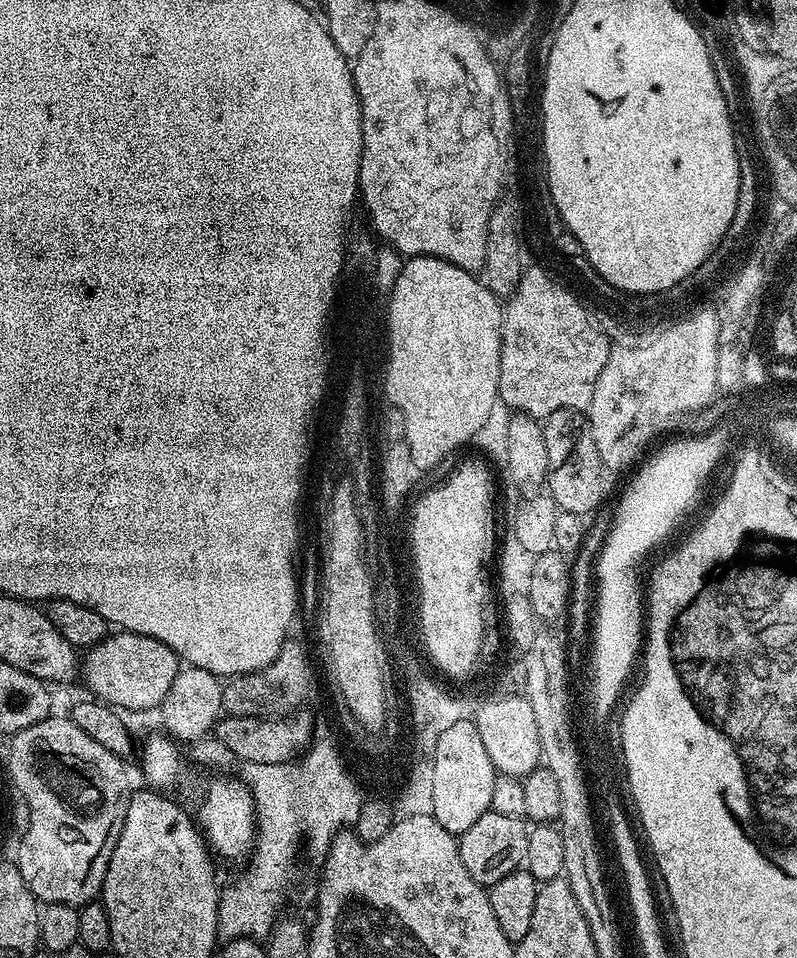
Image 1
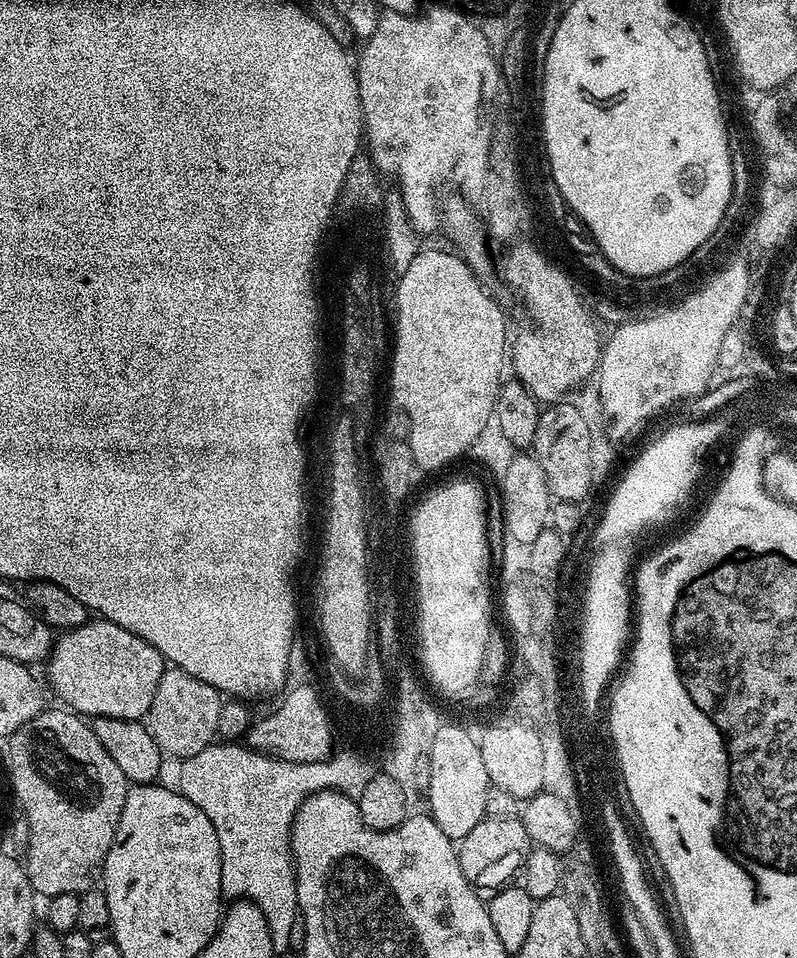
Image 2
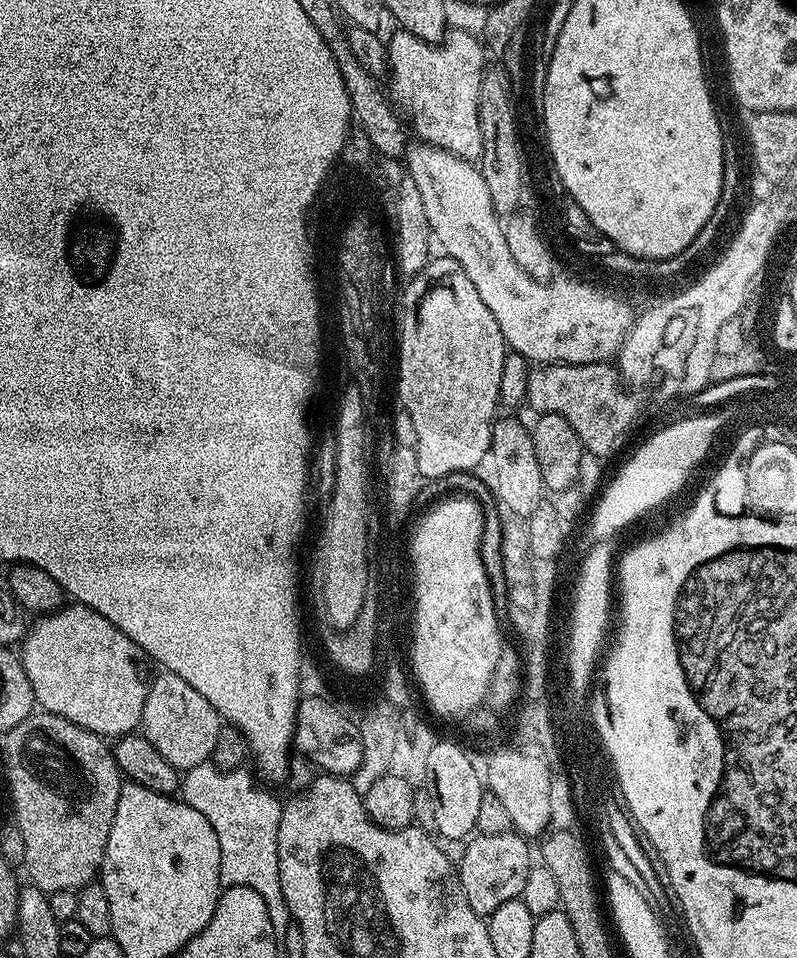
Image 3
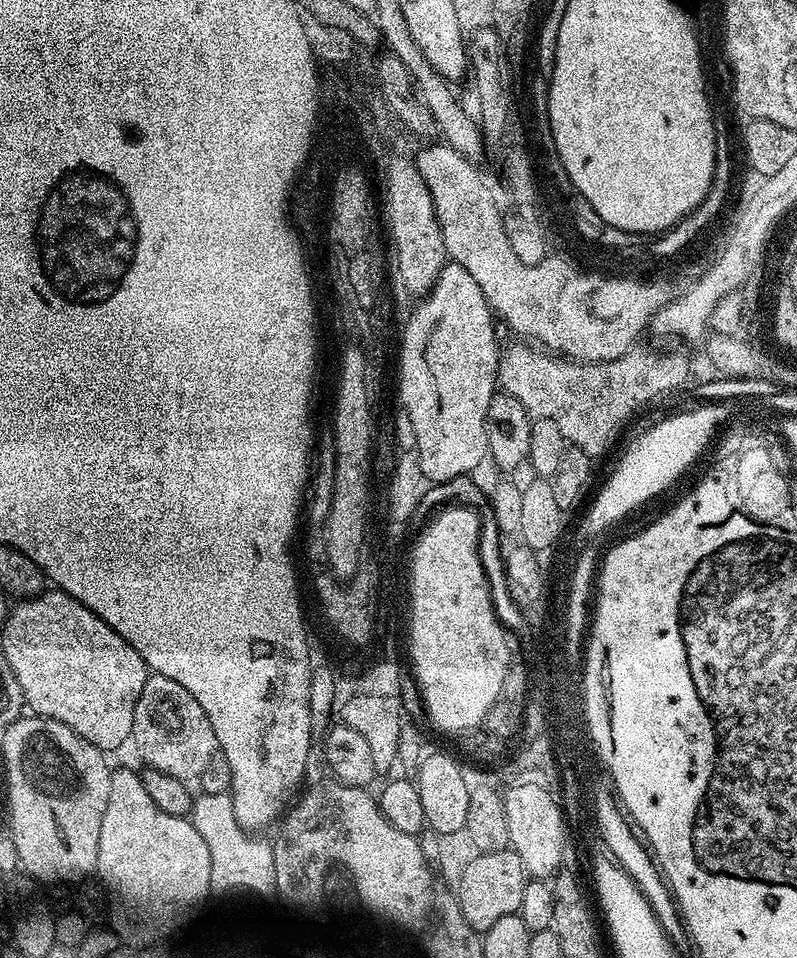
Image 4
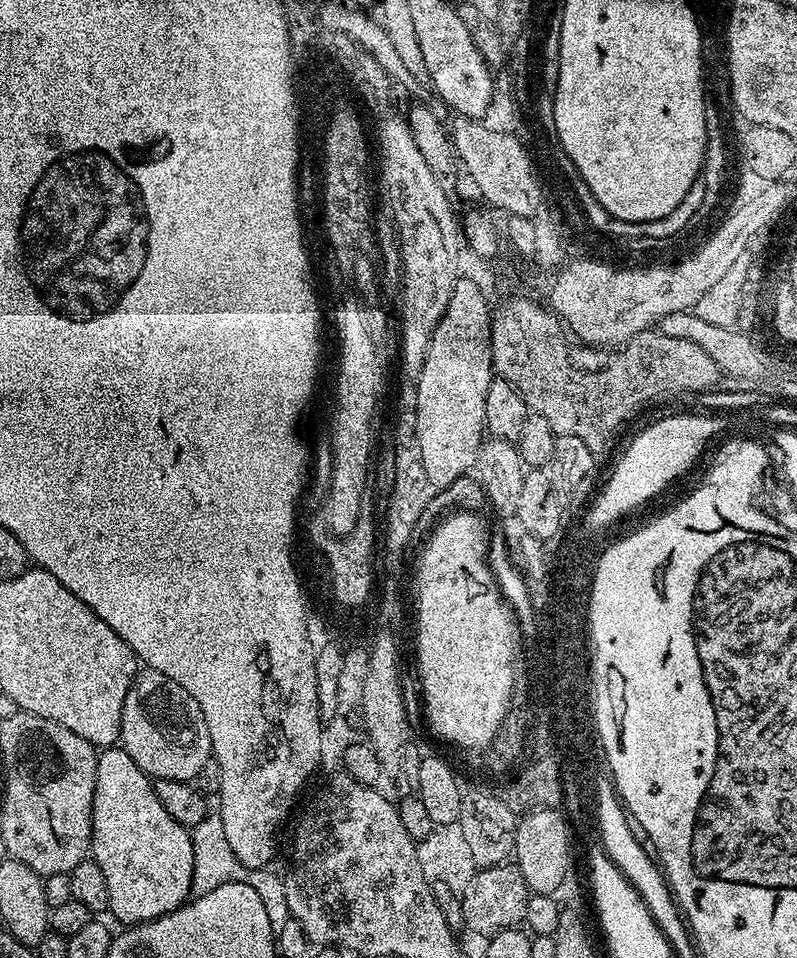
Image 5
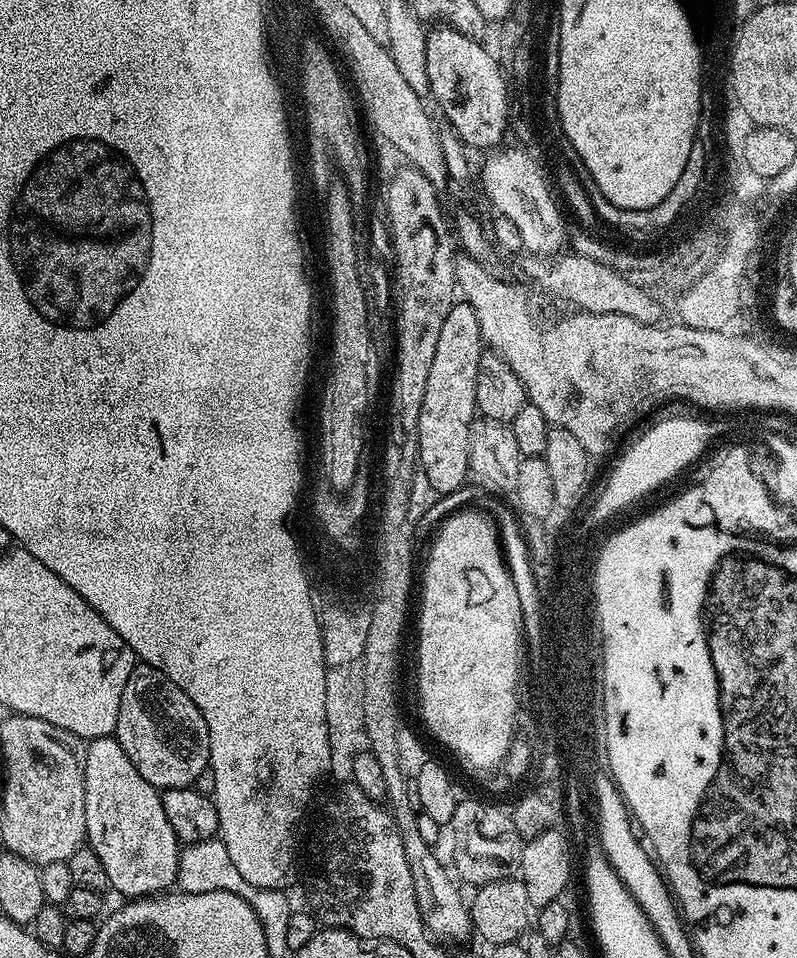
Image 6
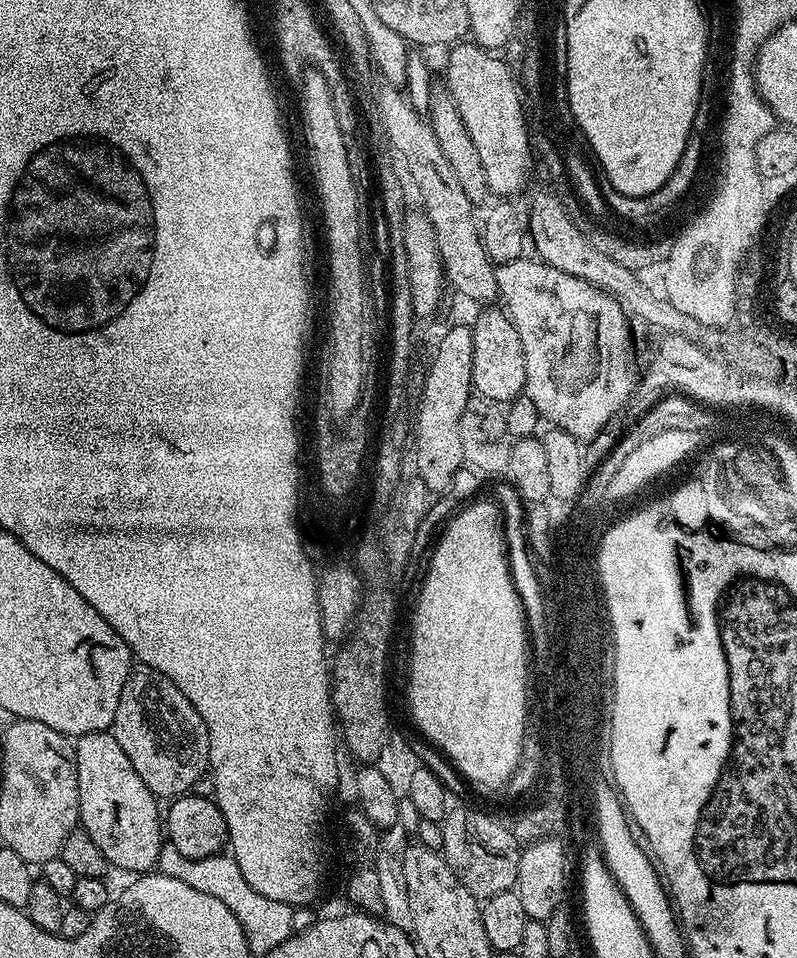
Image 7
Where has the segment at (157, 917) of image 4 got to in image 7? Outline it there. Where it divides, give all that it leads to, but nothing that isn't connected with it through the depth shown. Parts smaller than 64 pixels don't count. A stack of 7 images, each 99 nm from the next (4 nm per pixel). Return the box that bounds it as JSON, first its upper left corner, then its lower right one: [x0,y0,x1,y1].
[74,731,162,874]

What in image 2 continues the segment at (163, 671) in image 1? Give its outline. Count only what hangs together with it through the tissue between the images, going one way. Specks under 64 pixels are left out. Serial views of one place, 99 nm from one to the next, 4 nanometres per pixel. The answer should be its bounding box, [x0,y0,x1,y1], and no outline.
[38,614,162,726]

